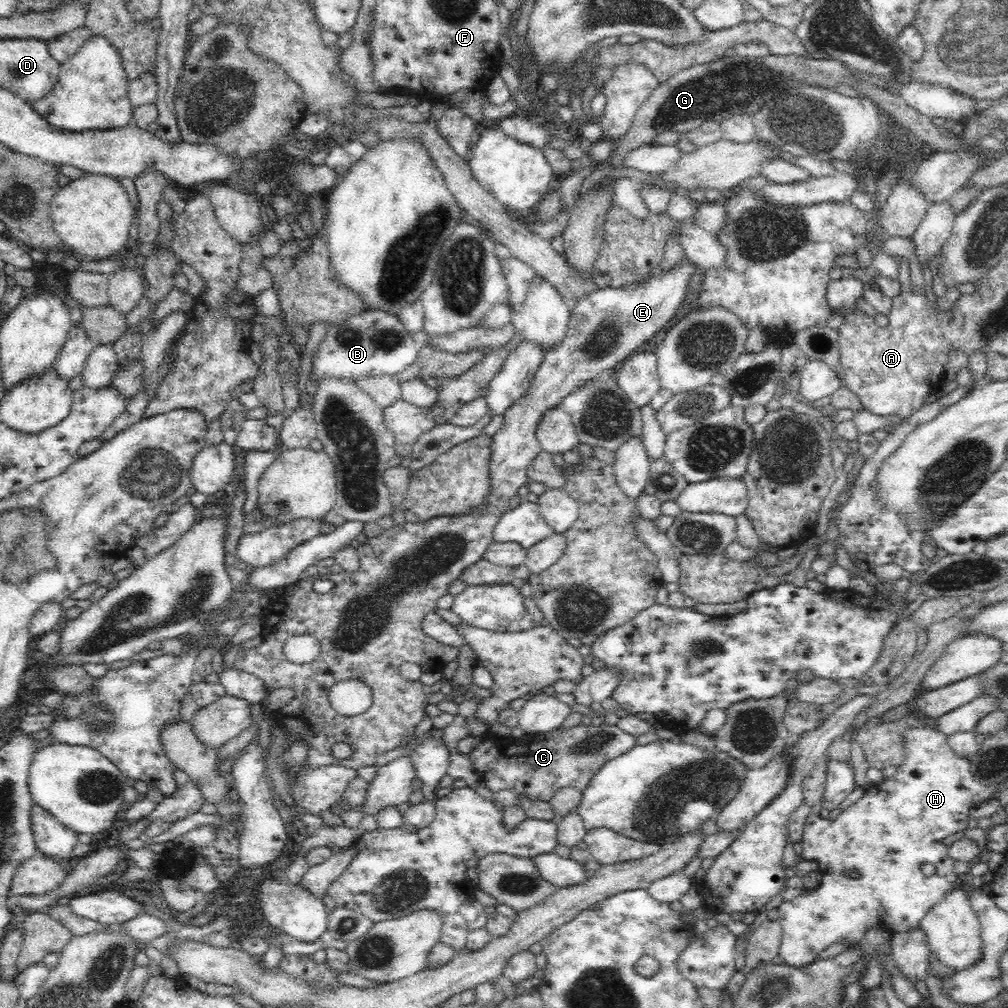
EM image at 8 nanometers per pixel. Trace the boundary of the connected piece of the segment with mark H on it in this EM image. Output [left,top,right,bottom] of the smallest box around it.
[778,727,1000,967]

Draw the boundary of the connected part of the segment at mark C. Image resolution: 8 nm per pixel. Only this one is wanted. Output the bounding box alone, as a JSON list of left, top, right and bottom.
[467,722,636,802]

